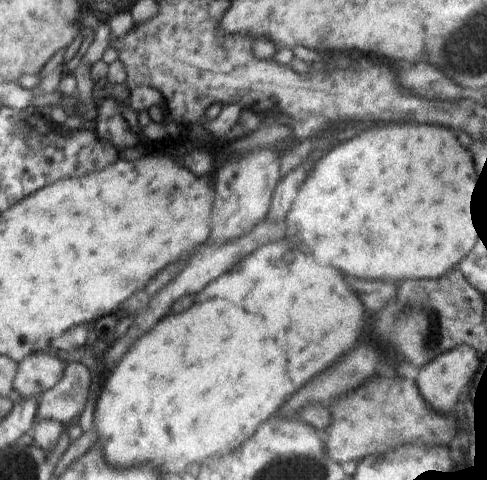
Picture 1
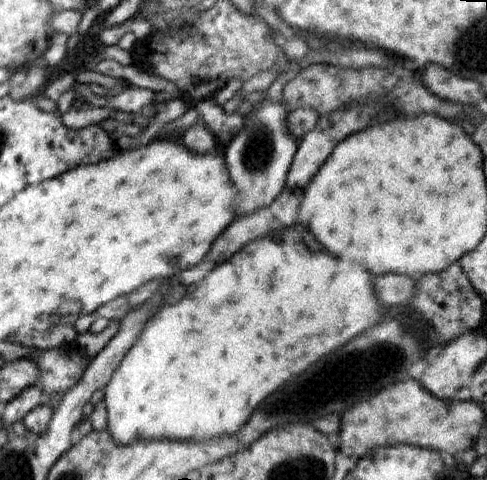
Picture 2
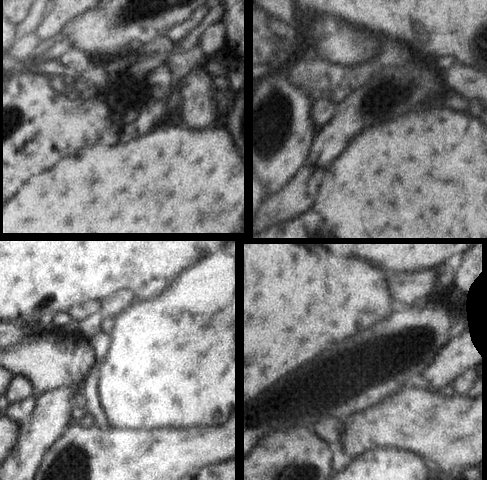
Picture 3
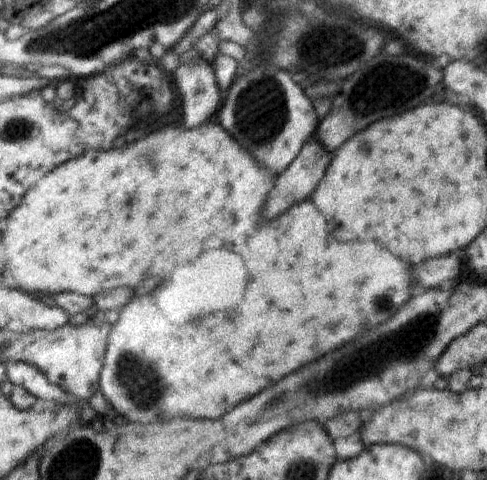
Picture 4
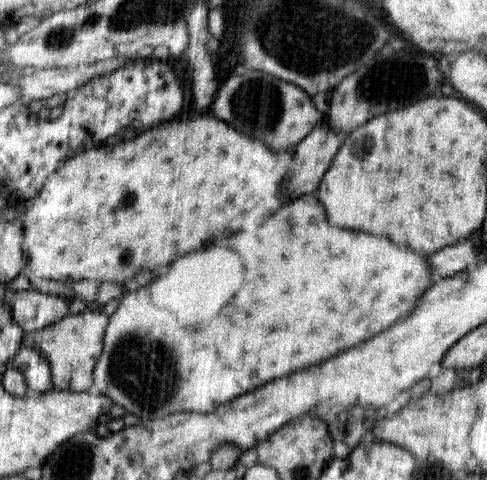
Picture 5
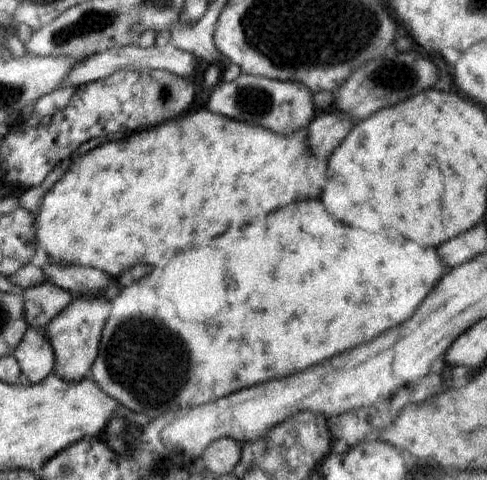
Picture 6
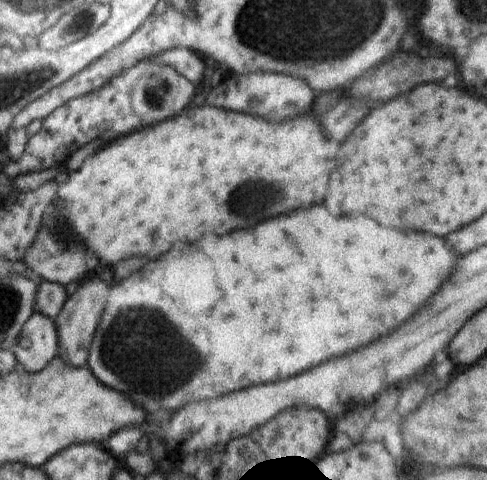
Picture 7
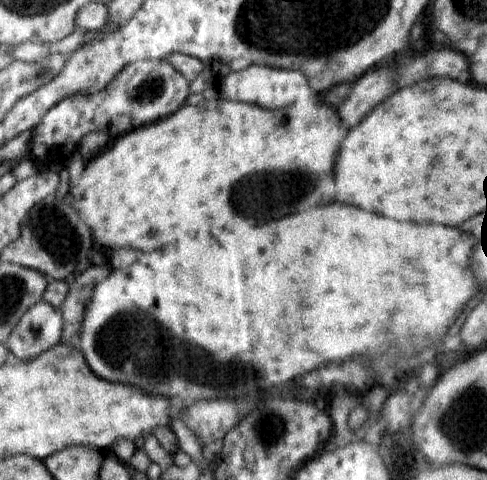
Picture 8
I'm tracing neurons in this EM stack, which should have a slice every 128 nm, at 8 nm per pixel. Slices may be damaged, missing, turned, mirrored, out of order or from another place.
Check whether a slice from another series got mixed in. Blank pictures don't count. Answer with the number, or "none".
none

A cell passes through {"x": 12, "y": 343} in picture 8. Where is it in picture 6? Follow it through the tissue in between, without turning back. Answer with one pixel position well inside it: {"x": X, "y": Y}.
{"x": 35, "y": 356}

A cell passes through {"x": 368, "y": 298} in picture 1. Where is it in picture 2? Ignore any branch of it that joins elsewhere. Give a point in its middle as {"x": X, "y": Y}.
{"x": 394, "y": 289}

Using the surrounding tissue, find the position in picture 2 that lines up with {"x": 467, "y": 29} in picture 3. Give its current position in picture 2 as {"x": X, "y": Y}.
{"x": 458, "y": 32}

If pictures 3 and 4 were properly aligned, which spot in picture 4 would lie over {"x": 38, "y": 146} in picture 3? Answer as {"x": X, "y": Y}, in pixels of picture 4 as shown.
{"x": 36, "y": 153}

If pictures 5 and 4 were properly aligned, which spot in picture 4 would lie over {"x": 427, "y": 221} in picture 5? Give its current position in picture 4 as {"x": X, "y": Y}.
{"x": 427, "y": 221}

